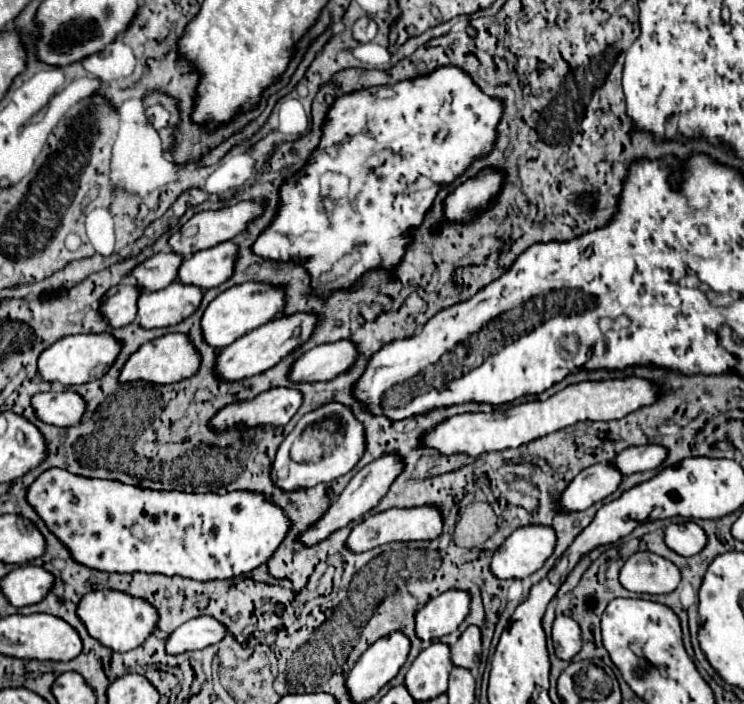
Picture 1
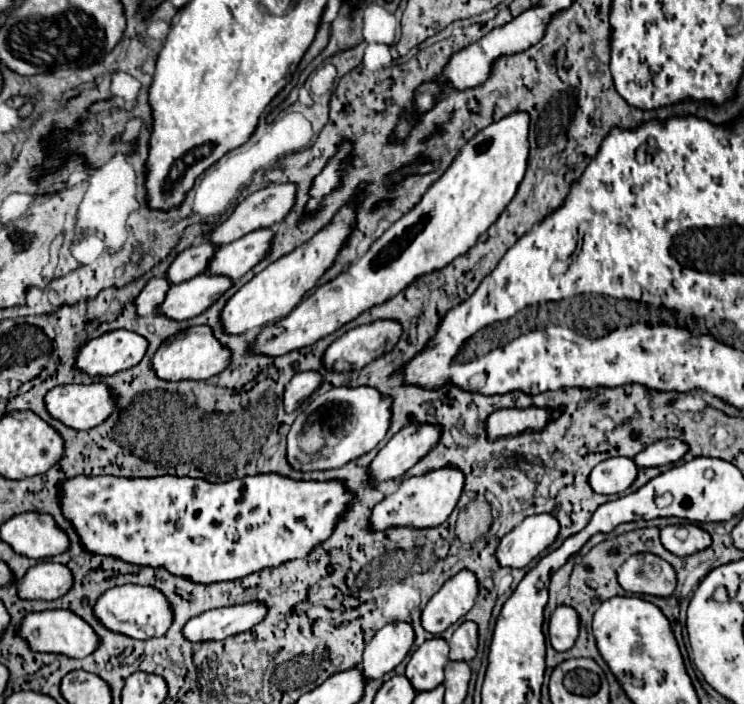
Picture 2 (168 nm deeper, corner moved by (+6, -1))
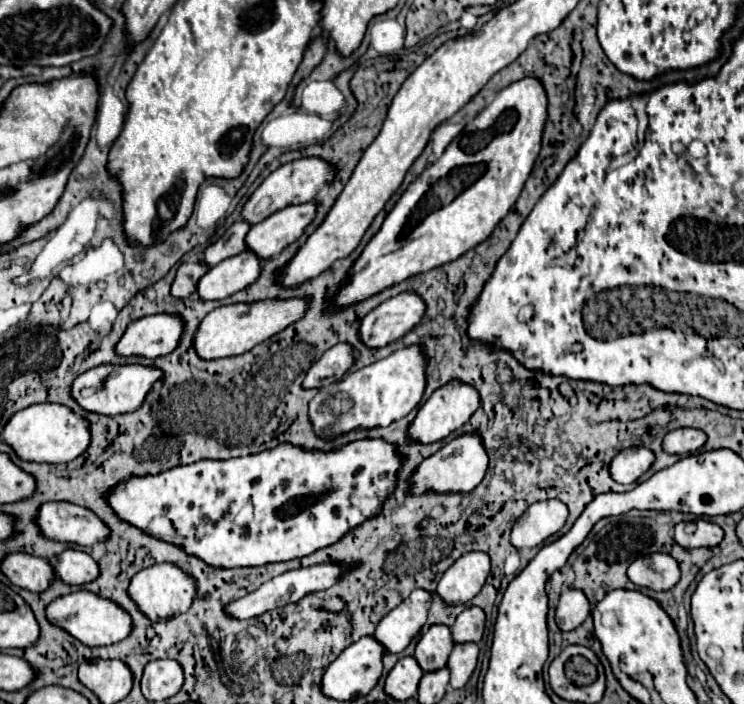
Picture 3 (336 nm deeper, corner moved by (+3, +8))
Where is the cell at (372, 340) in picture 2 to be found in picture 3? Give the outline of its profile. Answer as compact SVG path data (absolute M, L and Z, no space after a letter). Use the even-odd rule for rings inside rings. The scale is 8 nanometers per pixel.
M400 293L372 309L360 321L360 339L368 349L386 347L416 327L422 315L422 299L416 293Z

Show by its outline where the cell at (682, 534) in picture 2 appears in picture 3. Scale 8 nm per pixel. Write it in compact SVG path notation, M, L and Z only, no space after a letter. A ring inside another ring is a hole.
M698 519L692 523L678 523L674 527L674 541L680 547L714 547L722 541L724 531L706 519Z

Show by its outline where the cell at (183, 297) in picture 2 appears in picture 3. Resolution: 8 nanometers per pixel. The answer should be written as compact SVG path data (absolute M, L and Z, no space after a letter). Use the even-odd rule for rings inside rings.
M244 251L210 267L204 273L204 277L200 277L196 293L202 301L224 299L254 283L258 275L260 275L260 259L254 253Z

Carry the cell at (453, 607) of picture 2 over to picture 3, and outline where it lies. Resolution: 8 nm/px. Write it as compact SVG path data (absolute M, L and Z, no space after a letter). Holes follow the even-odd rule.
M472 551L454 561L454 565L438 581L438 595L446 605L466 605L472 601L490 573L490 557Z

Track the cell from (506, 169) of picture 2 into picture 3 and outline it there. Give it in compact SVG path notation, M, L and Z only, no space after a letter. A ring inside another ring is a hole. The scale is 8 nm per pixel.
M526 77L502 89L494 97L494 101L484 111L480 111L458 137L452 139L442 157L436 163L428 165L410 183L410 187L404 191L404 195L384 219L380 231L368 241L358 259L352 263L344 289L340 289L340 293L336 293L336 297L330 299L330 305L334 309L348 309L348 305L356 305L356 301L364 301L392 285L398 285L400 281L406 281L412 275L426 273L434 267L450 263L466 251L470 251L472 247L476 247L478 243L482 243L484 239L488 239L492 229L516 203L534 167L534 161L540 151L544 123L546 93L538 79Z

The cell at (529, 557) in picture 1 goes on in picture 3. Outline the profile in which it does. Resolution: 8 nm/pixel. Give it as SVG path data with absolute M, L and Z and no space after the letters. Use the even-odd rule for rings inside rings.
M558 499L532 503L514 523L510 543L516 549L542 545L550 535L562 529L566 517L568 517L568 509Z

